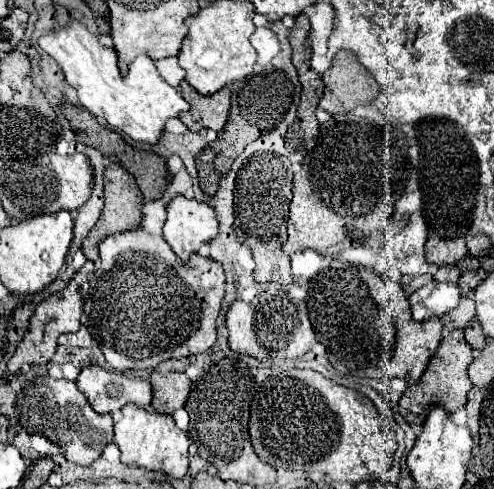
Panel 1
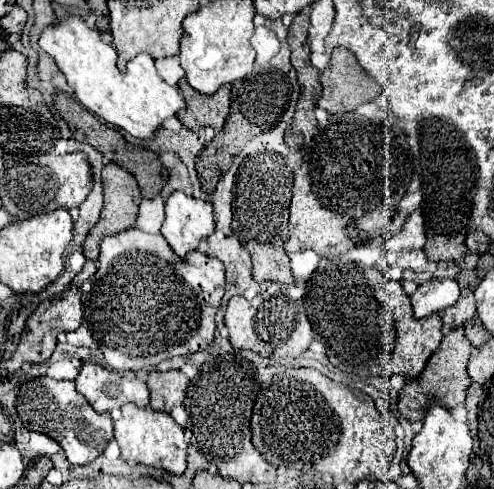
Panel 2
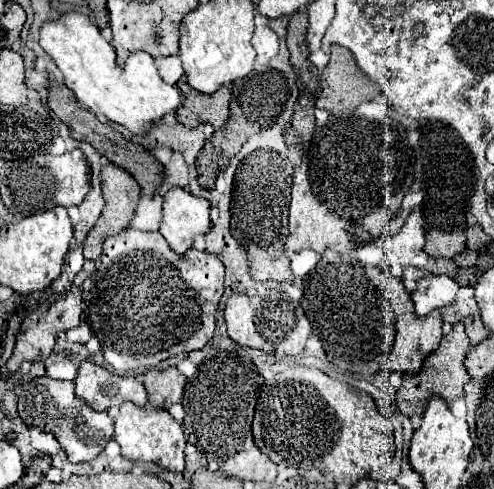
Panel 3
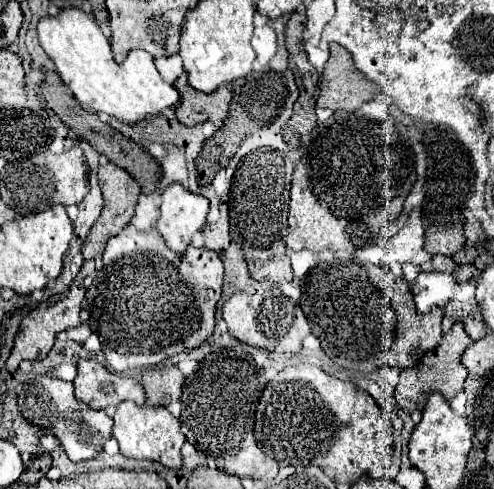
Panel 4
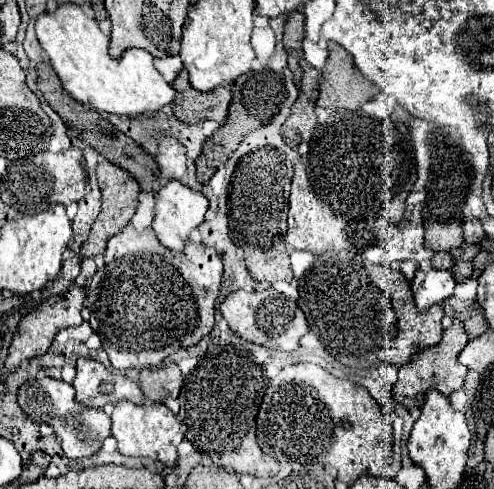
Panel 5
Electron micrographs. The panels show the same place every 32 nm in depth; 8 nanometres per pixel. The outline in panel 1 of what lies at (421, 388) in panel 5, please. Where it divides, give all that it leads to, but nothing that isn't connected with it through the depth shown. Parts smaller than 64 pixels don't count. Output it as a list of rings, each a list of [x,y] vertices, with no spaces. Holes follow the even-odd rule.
[[[454,330],[452,334],[448,334],[446,338],[442,338],[436,354],[430,358],[428,362],[428,368],[426,372],[422,374],[422,378],[412,384],[406,394],[400,398],[400,404],[398,404],[398,410],[400,414],[404,416],[404,420],[408,424],[422,424],[428,416],[428,412],[434,408],[434,406],[440,406],[444,408],[448,414],[456,412],[458,408],[462,408],[468,400],[468,392],[472,388],[470,380],[468,380],[468,364],[472,362],[472,348],[466,344],[464,340],[464,334],[460,334],[462,330]]]

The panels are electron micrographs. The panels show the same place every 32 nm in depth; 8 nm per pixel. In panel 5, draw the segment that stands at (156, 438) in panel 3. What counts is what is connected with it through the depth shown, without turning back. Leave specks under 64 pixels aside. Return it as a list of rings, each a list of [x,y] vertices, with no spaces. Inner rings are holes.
[[[118,402],[112,414],[112,436],[118,440],[118,450],[124,456],[138,456],[138,458],[152,458],[162,462],[164,466],[178,464],[178,446],[184,440],[180,432],[178,418],[164,406],[164,404],[134,404],[134,402]]]

